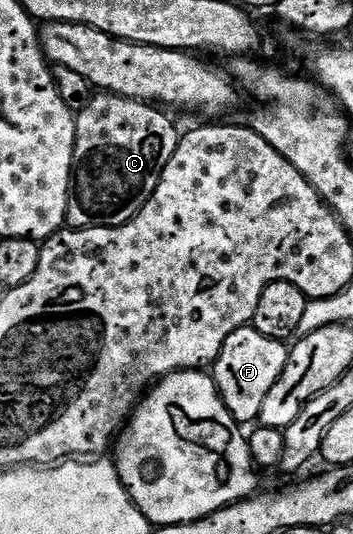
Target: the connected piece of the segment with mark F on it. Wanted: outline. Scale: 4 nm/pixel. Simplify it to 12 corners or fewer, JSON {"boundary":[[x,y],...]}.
{"boundary":[[251,324],[210,373],[236,422],[255,423],[289,347]]}

